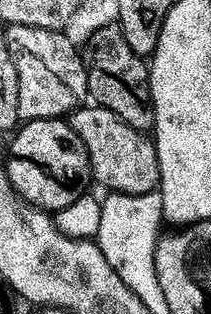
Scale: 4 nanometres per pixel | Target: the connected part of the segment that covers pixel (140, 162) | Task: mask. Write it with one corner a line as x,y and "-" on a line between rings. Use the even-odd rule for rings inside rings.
97,104
87,105
73,115
74,131
84,140
90,157
90,173
93,181
115,194
150,194
159,189
162,173
158,159
158,147
153,137
129,127
113,111

